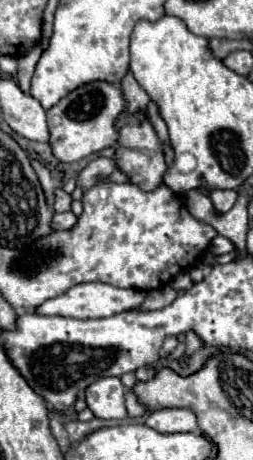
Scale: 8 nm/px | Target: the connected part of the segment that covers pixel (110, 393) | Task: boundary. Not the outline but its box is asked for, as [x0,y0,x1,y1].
[85,378,125,420]

